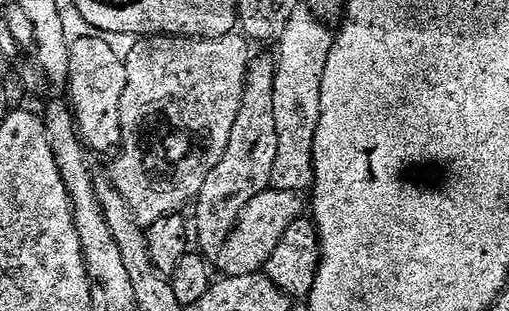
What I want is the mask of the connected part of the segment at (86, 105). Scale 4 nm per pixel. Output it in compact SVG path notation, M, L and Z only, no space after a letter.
M96 37L96 38L100 39L80 39L77 41L77 43L75 40L75 42L71 44L70 54L72 56L72 68L69 69L68 71L68 82L66 84L66 89L67 90L69 89L70 95L72 97L72 99L70 98L70 106L74 112L74 118L76 120L76 126L81 140L83 140L83 142L87 144L87 146L91 148L91 150L93 147L93 149L96 151L108 151L111 149L111 147L113 147L113 149L120 147L120 102L122 101L124 90L127 87L126 69L128 68L128 64L127 62L125 62L123 58L120 60L119 53L116 52L115 49L112 48L111 45L107 43L107 41L109 42L107 38L104 37Z

